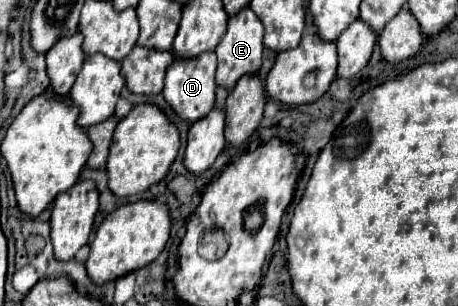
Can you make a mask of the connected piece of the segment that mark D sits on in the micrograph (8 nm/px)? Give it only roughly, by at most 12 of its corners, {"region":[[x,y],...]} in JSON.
{"region":[[216,54],[178,58],[164,98],[184,120],[214,108]]}

